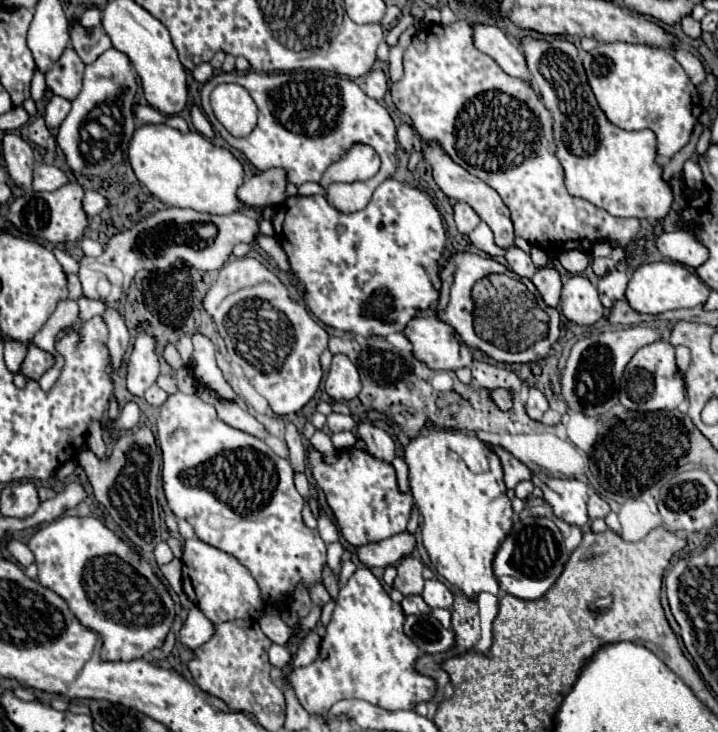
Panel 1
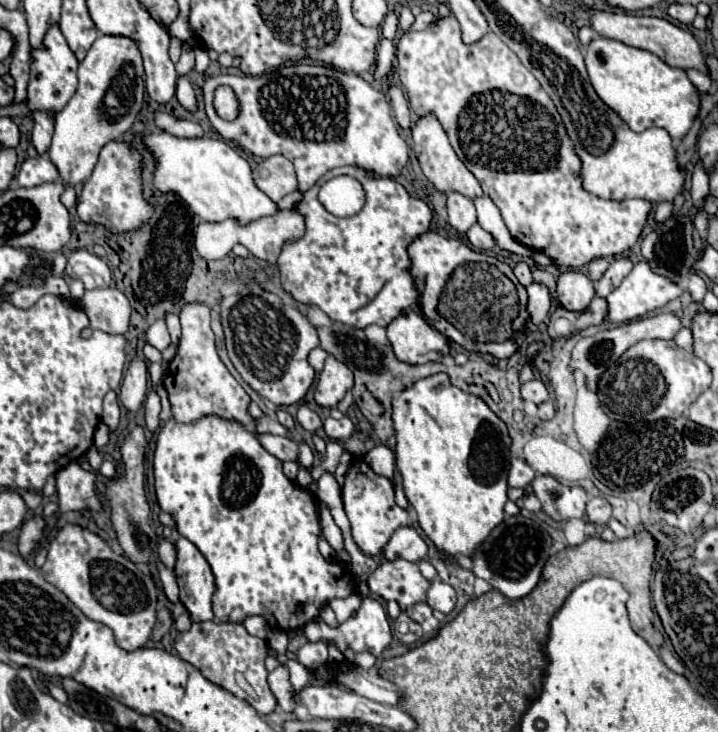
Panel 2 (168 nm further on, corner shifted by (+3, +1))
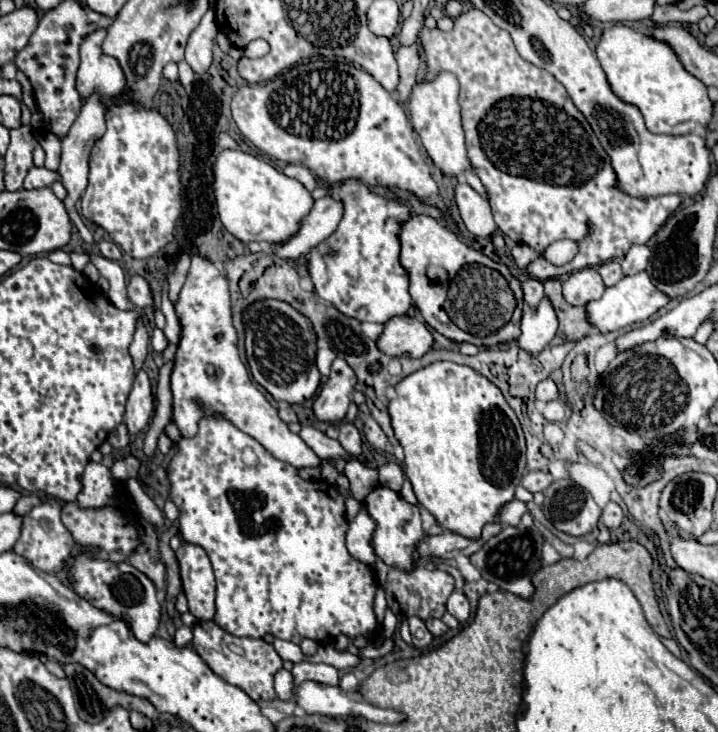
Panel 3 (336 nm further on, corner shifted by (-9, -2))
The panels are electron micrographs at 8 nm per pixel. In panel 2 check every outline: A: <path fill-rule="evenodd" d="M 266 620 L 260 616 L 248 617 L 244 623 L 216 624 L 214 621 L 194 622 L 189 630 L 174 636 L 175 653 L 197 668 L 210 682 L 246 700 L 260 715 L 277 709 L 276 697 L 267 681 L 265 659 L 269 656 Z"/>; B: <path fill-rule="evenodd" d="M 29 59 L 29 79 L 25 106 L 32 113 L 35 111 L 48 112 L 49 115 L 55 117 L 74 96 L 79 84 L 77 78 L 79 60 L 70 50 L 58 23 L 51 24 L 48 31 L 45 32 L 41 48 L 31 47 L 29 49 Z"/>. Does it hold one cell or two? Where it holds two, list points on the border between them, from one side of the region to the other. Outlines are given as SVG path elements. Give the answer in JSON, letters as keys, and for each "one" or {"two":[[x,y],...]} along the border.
{"A":{"two":[[243,623],[243,627],[251,635],[265,639]]},"B":"one"}

